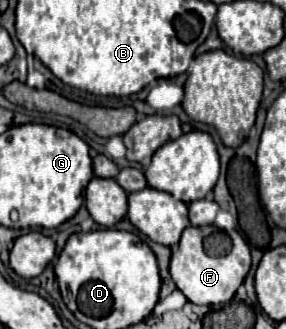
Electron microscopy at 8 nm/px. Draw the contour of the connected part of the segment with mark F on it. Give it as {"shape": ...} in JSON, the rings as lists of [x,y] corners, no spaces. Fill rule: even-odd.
{"shape":[[[187,227],[181,235],[181,241],[177,243],[177,247],[173,247],[173,257],[171,257],[171,277],[177,285],[177,289],[195,305],[209,305],[209,307],[217,307],[223,303],[229,303],[233,299],[233,295],[237,293],[237,289],[241,287],[241,283],[245,281],[249,269],[251,269],[251,253],[249,253],[249,245],[243,239],[243,235],[239,231],[221,233],[217,227]],[[217,247],[227,247],[227,253],[215,253],[213,249]]]}

